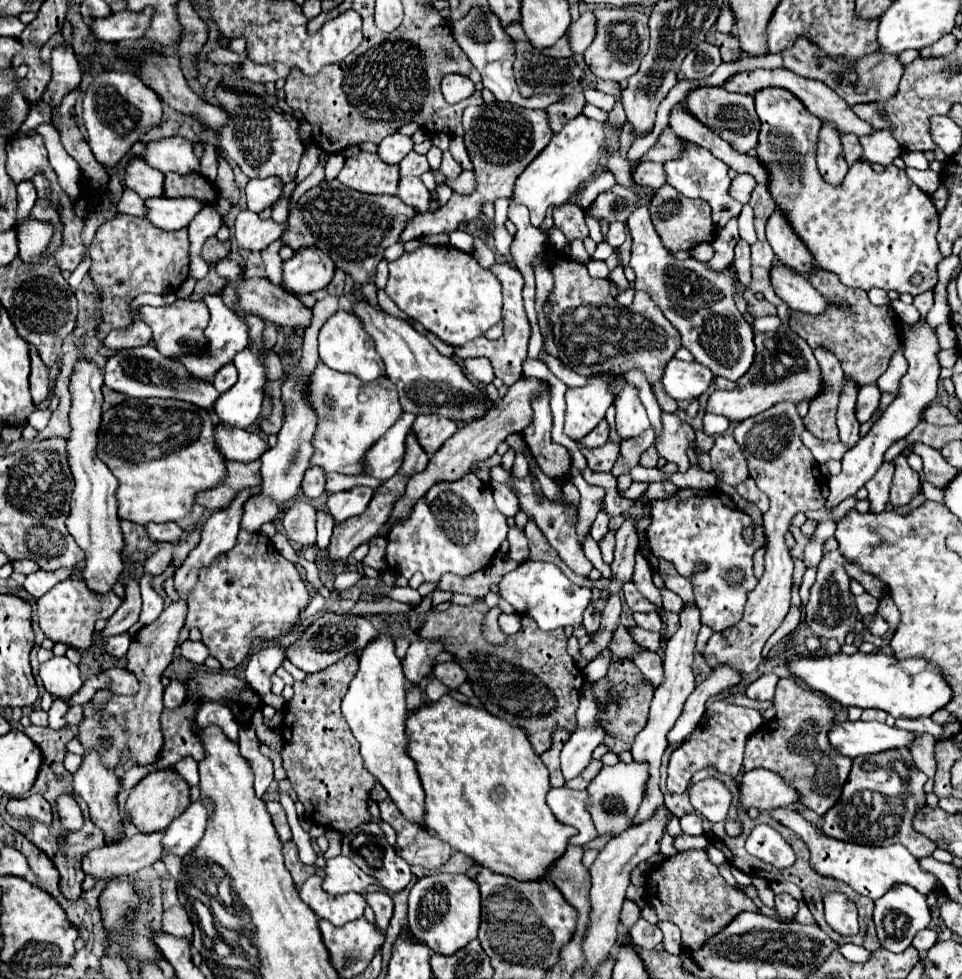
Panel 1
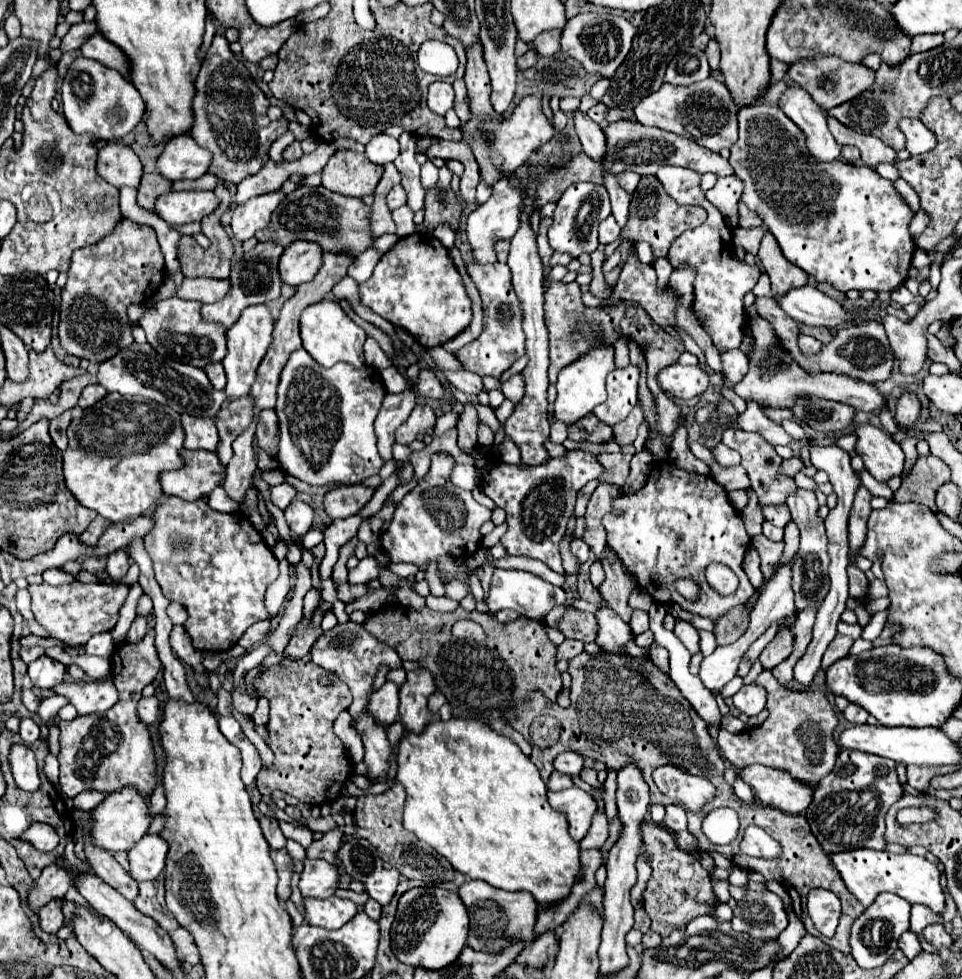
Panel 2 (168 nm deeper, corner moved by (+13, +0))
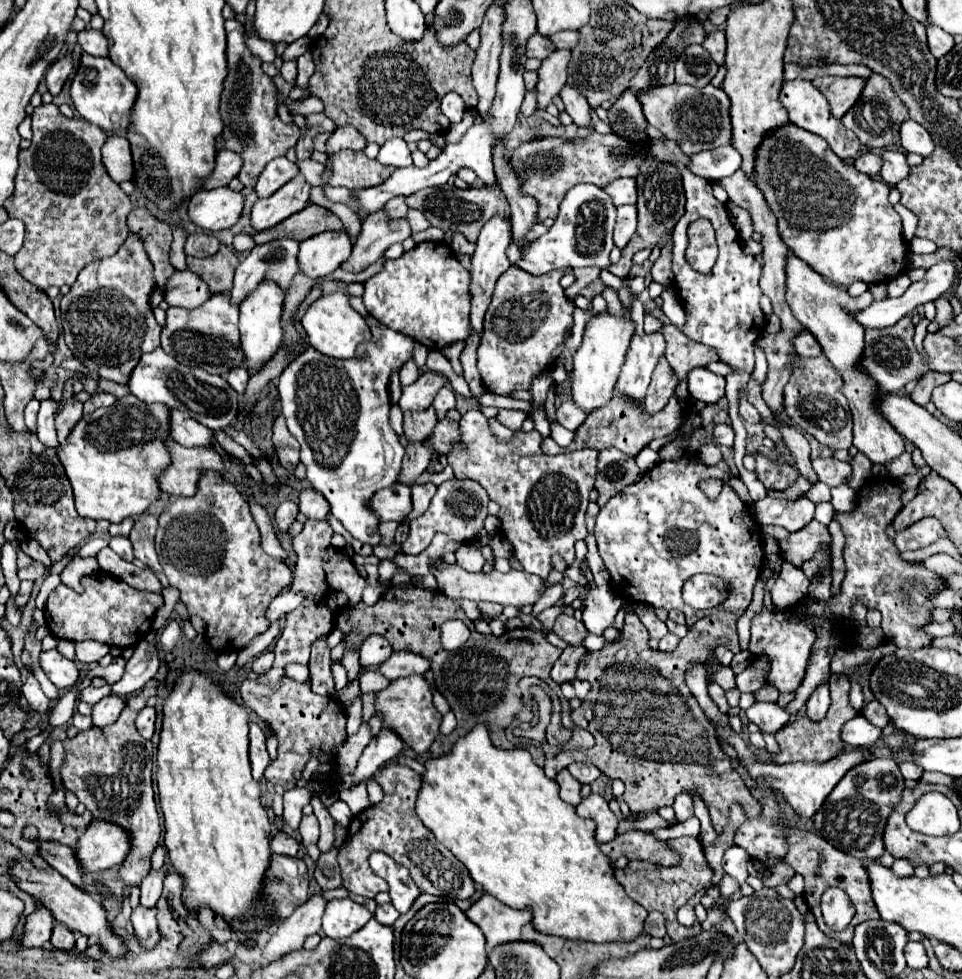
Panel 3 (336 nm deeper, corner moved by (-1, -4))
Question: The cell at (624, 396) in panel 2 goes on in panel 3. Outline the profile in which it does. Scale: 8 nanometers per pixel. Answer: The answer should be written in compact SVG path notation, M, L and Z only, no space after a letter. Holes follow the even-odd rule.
M650 333L644 337L634 335L626 355L626 363L616 383L618 393L628 397L640 407L646 399L650 375L656 369L658 359L664 357L664 351L666 351L666 341L662 333Z

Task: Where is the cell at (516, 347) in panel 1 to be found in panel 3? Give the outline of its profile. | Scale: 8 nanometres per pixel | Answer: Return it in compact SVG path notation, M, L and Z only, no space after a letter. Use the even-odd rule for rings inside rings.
M516 265L500 275L492 301L484 315L484 337L478 347L478 371L488 391L508 395L516 389L528 389L532 377L552 363L550 353L564 339L564 331L572 327L574 305L568 303L560 287L562 275L572 269L556 269L554 273L534 277Z

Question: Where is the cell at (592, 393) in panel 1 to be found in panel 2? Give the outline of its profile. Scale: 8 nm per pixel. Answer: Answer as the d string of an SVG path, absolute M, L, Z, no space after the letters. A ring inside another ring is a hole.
M598 345L598 347L592 347L586 355L582 355L582 359L576 359L574 363L566 365L560 375L558 375L558 383L556 383L556 389L558 389L558 397L556 397L556 403L554 403L554 415L572 425L576 423L578 419L582 419L582 415L588 415L592 413L592 409L600 403L606 401L606 389L604 389L604 383L606 383L606 377L608 373L614 369L614 347L612 345Z

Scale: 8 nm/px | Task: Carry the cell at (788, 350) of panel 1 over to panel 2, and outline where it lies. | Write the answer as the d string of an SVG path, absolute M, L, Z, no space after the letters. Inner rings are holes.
M752 317L750 319L750 333L756 341L754 351L750 355L750 371L748 375L734 387L734 391L742 399L754 399L760 407L782 407L790 409L794 401L802 395L816 395L832 401L846 403L854 407L856 411L864 413L880 413L882 409L888 407L888 401L878 393L878 389L872 383L858 381L846 375L836 375L836 373L806 373L778 343L772 327L768 321L762 317Z

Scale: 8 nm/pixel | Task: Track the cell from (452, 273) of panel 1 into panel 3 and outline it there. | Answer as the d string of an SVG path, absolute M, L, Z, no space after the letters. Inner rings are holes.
M426 241L418 243L414 249L406 251L398 259L388 259L384 269L370 277L366 283L366 291L362 295L364 305L372 317L376 317L380 323L384 323L390 329L396 329L422 345L426 345L430 351L442 351L448 345L468 339L472 327L470 327L470 307L472 307L472 295L470 295L470 273L460 265L452 249L442 241Z

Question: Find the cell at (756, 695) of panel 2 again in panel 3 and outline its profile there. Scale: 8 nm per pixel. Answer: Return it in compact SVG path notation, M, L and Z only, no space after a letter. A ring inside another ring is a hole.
M766 701L754 703L746 711L746 717L752 723L756 723L760 731L766 731L766 733L776 733L784 723L790 721L790 715L778 703L766 703Z

